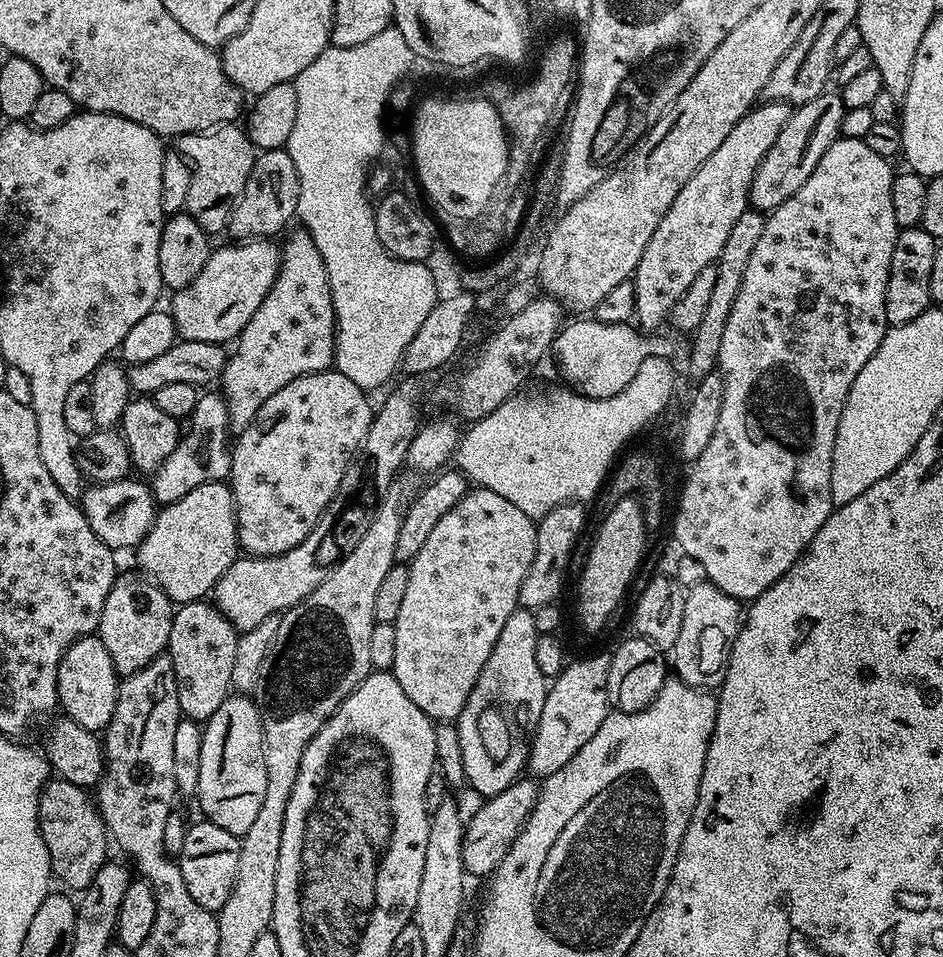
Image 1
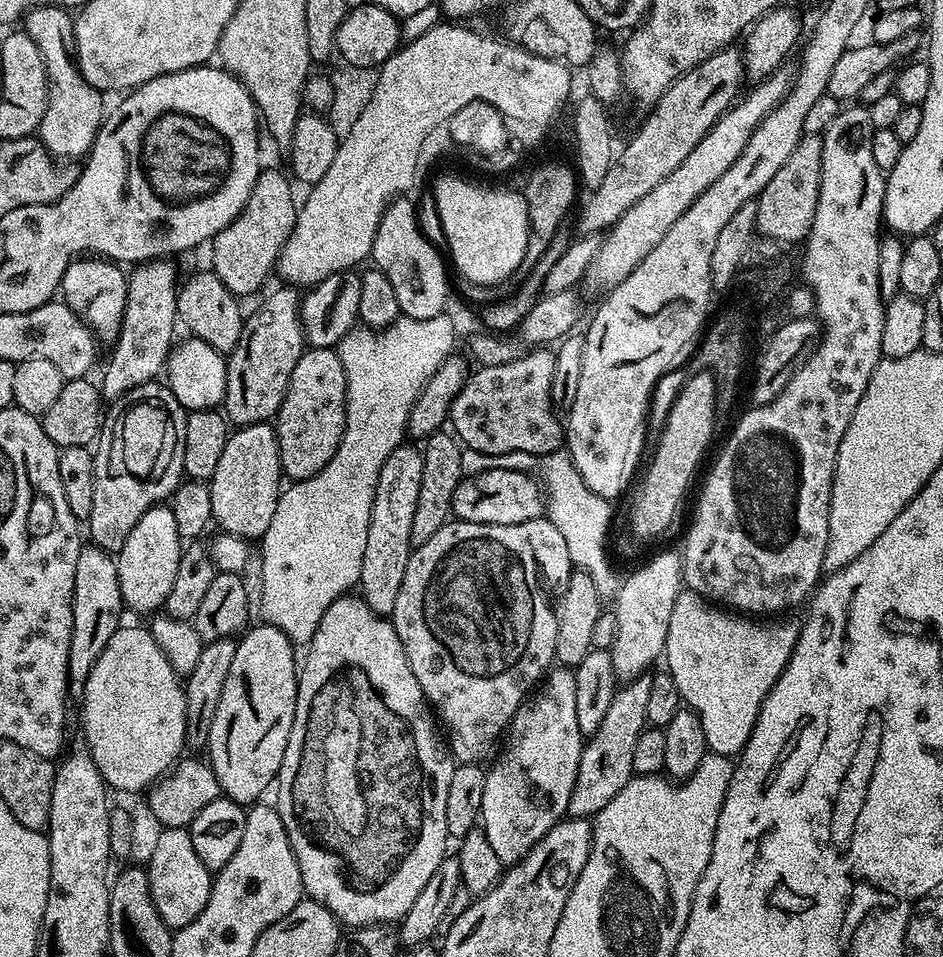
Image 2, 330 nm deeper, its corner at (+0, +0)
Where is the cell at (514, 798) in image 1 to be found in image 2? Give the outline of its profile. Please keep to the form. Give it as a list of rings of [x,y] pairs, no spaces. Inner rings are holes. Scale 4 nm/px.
[[[645,674],[617,687],[606,716],[593,736],[587,737],[578,762],[578,778],[570,794],[567,815],[572,818],[591,818],[626,786],[634,773],[634,745],[648,724],[646,706],[649,705],[652,676]]]

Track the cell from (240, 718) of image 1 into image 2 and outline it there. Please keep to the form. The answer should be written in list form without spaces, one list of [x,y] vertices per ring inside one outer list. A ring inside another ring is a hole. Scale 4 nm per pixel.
[[[257,624],[257,628],[249,627],[239,637],[234,650],[234,663],[230,666],[230,674],[226,674],[226,686],[222,686],[222,698],[218,698],[218,710],[214,710],[206,749],[206,759],[218,778],[221,793],[245,806],[257,803],[263,797],[260,795],[271,786],[272,779],[279,774],[284,755],[288,752],[292,727],[296,724],[298,660],[296,664],[292,639],[272,624]]]

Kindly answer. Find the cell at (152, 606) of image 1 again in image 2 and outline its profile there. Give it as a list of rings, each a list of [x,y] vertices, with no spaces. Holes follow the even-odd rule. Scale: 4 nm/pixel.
[[[157,506],[146,510],[146,514],[142,514],[142,518],[138,518],[138,526],[134,526],[134,530],[130,530],[130,538],[126,538],[122,550],[115,553],[118,566],[118,586],[122,590],[124,607],[129,613],[150,612],[149,614],[156,614],[163,609],[170,589],[174,586],[174,578],[178,574],[181,551],[182,541],[178,534],[178,526],[174,522],[171,507]]]

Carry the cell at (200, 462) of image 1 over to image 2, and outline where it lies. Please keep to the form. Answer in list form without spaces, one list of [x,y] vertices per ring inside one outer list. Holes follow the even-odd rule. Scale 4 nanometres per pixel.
[[[292,286],[276,288],[256,309],[247,313],[238,346],[227,353],[226,394],[222,411],[233,425],[271,421],[282,406],[290,374],[306,350],[304,325],[300,323],[301,293]]]

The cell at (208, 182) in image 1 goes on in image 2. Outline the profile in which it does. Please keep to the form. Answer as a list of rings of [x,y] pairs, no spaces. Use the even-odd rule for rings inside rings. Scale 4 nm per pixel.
[[[265,167],[254,182],[254,190],[250,190],[250,198],[238,218],[234,218],[230,226],[226,226],[210,241],[211,271],[222,278],[226,290],[230,290],[237,298],[254,295],[267,282],[268,275],[273,275],[284,243],[294,230],[298,200],[292,197],[292,188],[288,185],[289,177],[285,176]]]

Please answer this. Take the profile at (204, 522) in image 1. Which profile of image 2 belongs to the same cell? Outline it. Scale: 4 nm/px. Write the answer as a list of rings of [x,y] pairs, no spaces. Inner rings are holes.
[[[268,422],[237,427],[229,435],[226,450],[222,450],[222,458],[218,458],[218,467],[214,470],[208,484],[212,503],[212,519],[217,525],[220,523],[219,531],[229,532],[231,536],[240,536],[249,542],[263,537],[266,526],[270,526],[270,518],[274,518],[274,510],[278,506],[278,498],[282,491],[280,480],[282,481],[280,447],[275,427]]]

